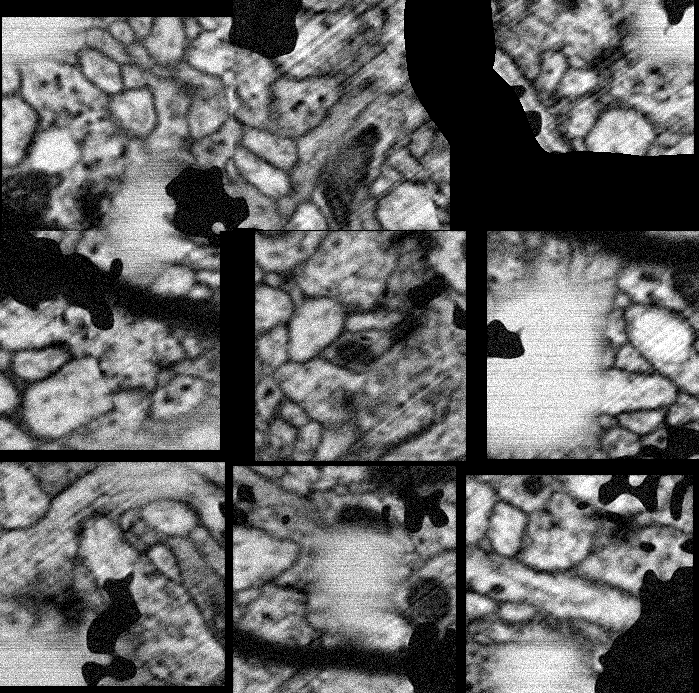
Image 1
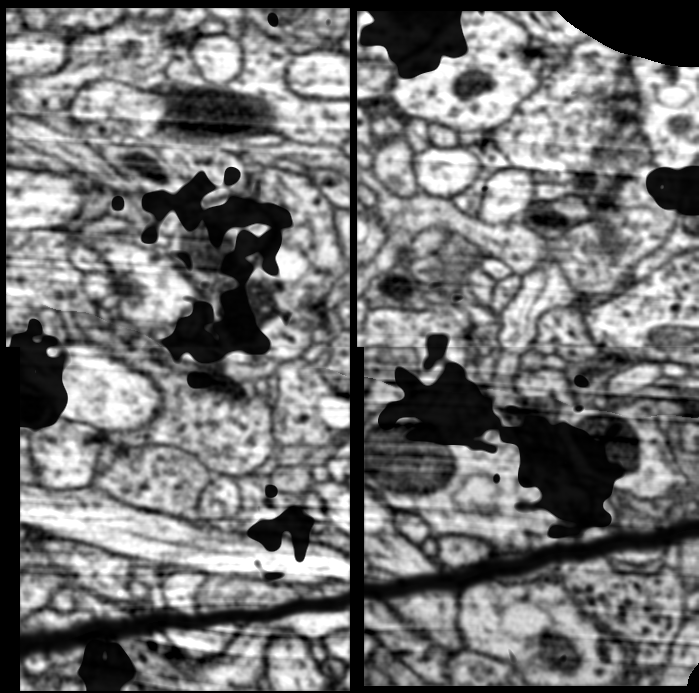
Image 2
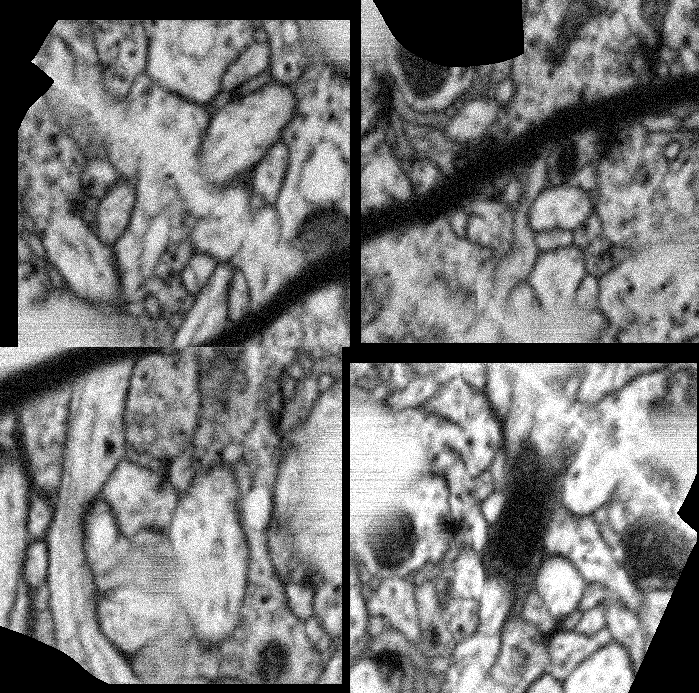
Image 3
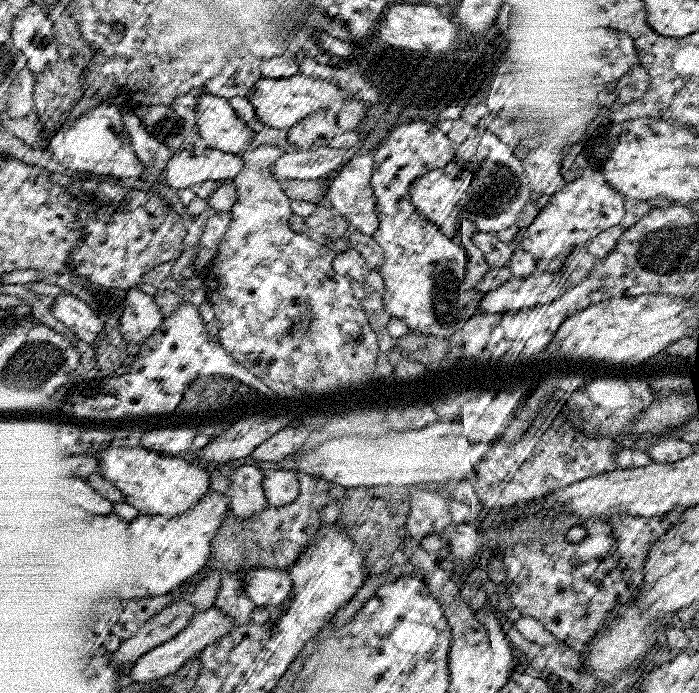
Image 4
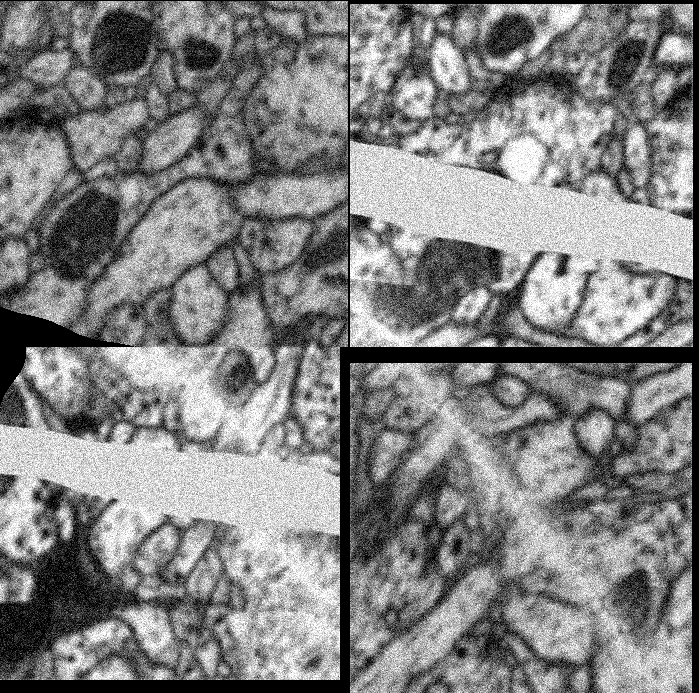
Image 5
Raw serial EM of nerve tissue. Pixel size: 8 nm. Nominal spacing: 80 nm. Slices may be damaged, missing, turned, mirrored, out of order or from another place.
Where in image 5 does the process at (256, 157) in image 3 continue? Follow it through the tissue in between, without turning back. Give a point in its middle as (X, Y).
(556, 285)

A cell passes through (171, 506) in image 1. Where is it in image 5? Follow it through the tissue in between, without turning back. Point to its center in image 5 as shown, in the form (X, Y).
(594, 431)

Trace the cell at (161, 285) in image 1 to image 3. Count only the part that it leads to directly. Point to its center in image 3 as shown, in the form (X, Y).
(469, 123)

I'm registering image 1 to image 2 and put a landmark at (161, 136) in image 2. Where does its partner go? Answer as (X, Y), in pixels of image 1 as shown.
(383, 485)

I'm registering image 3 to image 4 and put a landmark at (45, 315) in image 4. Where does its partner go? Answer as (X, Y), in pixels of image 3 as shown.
(469, 92)

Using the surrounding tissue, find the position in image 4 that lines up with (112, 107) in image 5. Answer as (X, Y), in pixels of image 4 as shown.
(548, 212)

